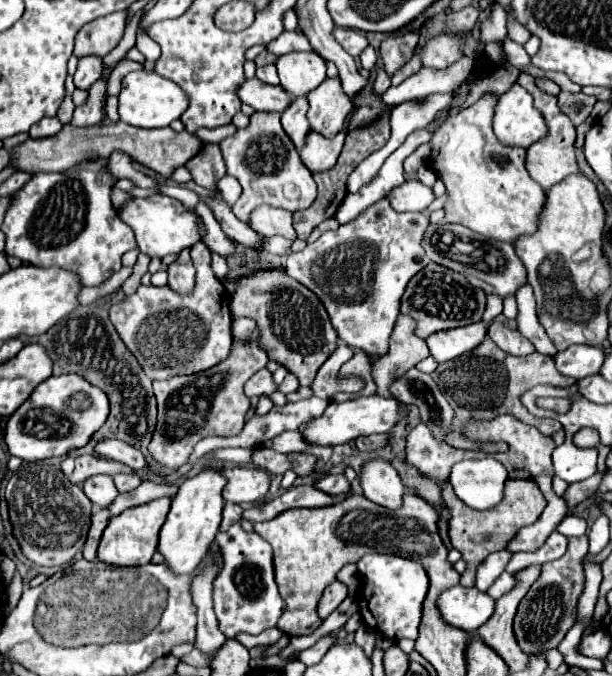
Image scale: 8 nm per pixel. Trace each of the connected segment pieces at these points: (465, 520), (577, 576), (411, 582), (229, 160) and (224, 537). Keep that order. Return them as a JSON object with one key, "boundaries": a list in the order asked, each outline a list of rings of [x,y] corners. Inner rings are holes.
{"boundaries":[[[[508,480],[504,502],[500,502],[500,506],[494,506],[492,510],[472,510],[470,506],[464,506],[464,502],[460,502],[460,498],[456,498],[452,494],[450,484],[444,486],[444,490],[442,490],[442,502],[446,504],[446,508],[450,512],[450,520],[448,520],[450,542],[456,550],[460,550],[462,558],[468,564],[460,578],[462,586],[474,586],[474,574],[476,574],[476,568],[480,566],[480,562],[488,554],[504,550],[508,546],[508,542],[512,538],[516,538],[518,530],[534,524],[540,518],[542,510],[546,508],[546,500],[540,494],[540,488],[534,480]]],[[[572,536],[568,538],[568,550],[562,558],[544,562],[540,578],[530,586],[528,594],[522,598],[518,612],[514,616],[514,636],[520,650],[528,656],[544,654],[550,648],[556,648],[566,632],[574,626],[576,620],[576,602],[584,590],[584,568],[582,558],[588,554],[588,538]]],[[[366,554],[358,560],[358,572],[362,578],[360,614],[366,626],[374,632],[384,634],[392,642],[402,638],[418,638],[418,626],[422,620],[422,602],[428,592],[428,574],[420,562],[388,556],[388,554]]],[[[254,112],[248,128],[240,128],[234,136],[220,142],[220,150],[228,168],[228,174],[242,184],[242,196],[236,200],[232,212],[244,224],[250,224],[250,212],[260,204],[284,208],[290,212],[308,208],[316,198],[316,182],[310,170],[300,162],[292,140],[284,134],[280,114]]],[[[232,524],[226,532],[216,534],[216,544],[222,552],[222,570],[214,582],[214,612],[224,636],[232,638],[238,632],[260,634],[276,626],[284,612],[284,600],[274,582],[272,548],[256,532],[248,534],[240,524]]]]}

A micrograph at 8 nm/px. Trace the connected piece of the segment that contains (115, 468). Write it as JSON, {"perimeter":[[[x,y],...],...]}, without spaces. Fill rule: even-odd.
{"perimeter":[[[84,454],[84,456],[76,458],[76,468],[74,468],[72,476],[70,476],[70,482],[82,484],[84,478],[90,478],[94,474],[108,474],[108,476],[114,476],[114,474],[136,474],[136,470],[132,470],[130,466],[120,464],[120,462],[100,458],[96,454]]]}

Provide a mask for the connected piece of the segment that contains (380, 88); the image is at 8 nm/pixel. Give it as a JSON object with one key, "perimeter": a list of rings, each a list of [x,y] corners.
{"perimeter":[[[378,68],[376,78],[374,78],[374,82],[372,82],[372,92],[374,92],[378,98],[382,98],[382,94],[384,94],[388,88],[390,88],[390,76],[386,74],[384,68]]]}

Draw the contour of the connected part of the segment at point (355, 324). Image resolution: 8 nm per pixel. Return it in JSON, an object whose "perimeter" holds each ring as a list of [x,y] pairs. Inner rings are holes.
{"perimeter":[[[384,198],[376,202],[376,206],[360,214],[356,222],[342,224],[334,232],[324,232],[316,242],[308,244],[304,250],[288,254],[286,274],[296,282],[304,284],[324,302],[340,340],[344,340],[352,348],[364,350],[366,354],[384,356],[384,352],[388,352],[390,332],[400,314],[400,298],[406,290],[406,284],[416,272],[426,268],[430,262],[424,254],[424,248],[420,246],[426,226],[428,218],[424,214],[400,214],[392,210],[390,202]]]}

